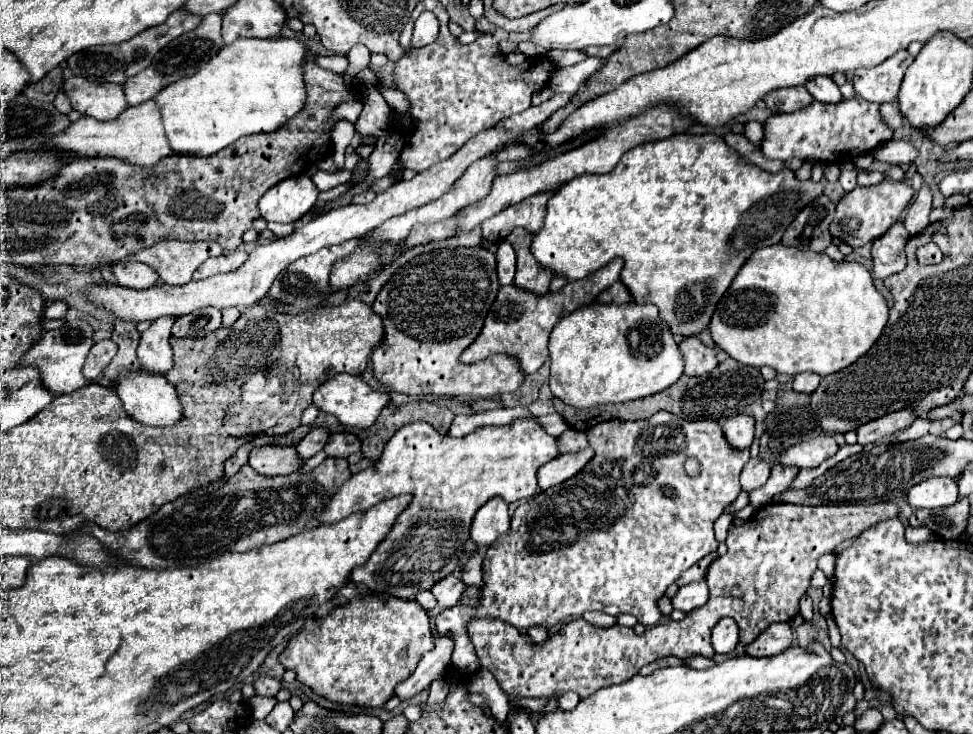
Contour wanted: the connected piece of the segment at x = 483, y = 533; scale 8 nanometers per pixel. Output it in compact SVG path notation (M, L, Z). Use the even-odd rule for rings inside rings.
M494 496L494 500L488 500L482 508L478 508L472 520L472 540L480 546L490 546L508 528L508 504L502 500L502 496Z

